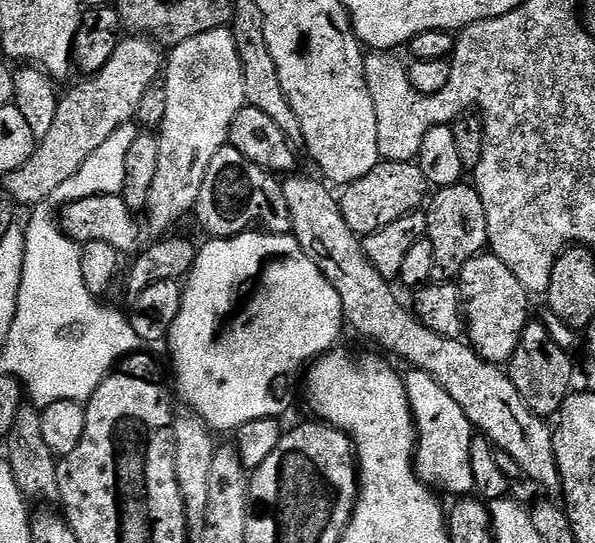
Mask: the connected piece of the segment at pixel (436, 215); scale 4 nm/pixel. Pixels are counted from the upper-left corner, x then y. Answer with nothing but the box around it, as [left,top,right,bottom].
[426,183,489,282]

